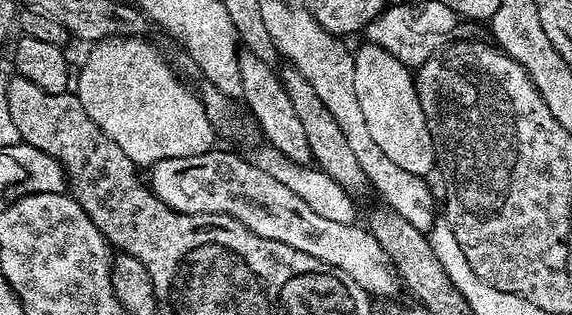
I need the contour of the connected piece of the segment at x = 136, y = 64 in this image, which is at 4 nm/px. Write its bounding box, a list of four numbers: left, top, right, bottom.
[76,36,215,168]

